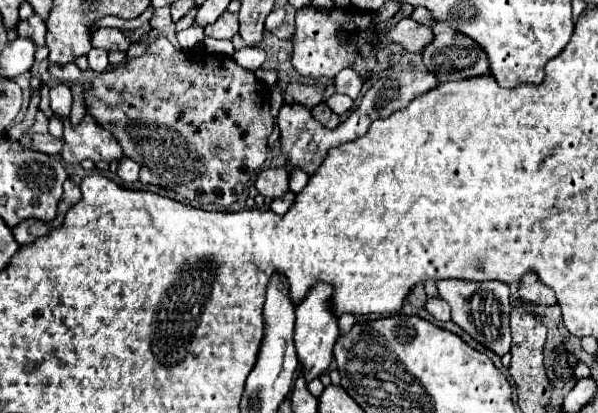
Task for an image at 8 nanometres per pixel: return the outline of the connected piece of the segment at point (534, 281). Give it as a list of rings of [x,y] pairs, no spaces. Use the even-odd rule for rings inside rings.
[[[527,271],[523,275],[523,279],[519,281],[519,297],[525,305],[541,307],[541,309],[547,309],[557,303],[553,289],[547,287],[545,283],[541,283],[537,273],[533,273],[533,271]]]

